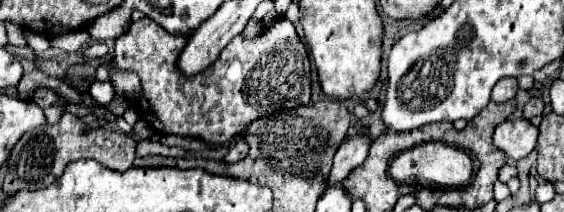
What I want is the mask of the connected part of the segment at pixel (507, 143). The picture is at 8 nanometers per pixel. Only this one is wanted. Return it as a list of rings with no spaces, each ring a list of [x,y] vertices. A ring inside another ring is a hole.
[[[521,117],[507,119],[501,125],[497,125],[493,133],[493,143],[497,145],[497,149],[507,153],[509,159],[519,161],[535,149],[537,135],[539,135],[539,129],[531,125],[531,121],[521,119]]]

